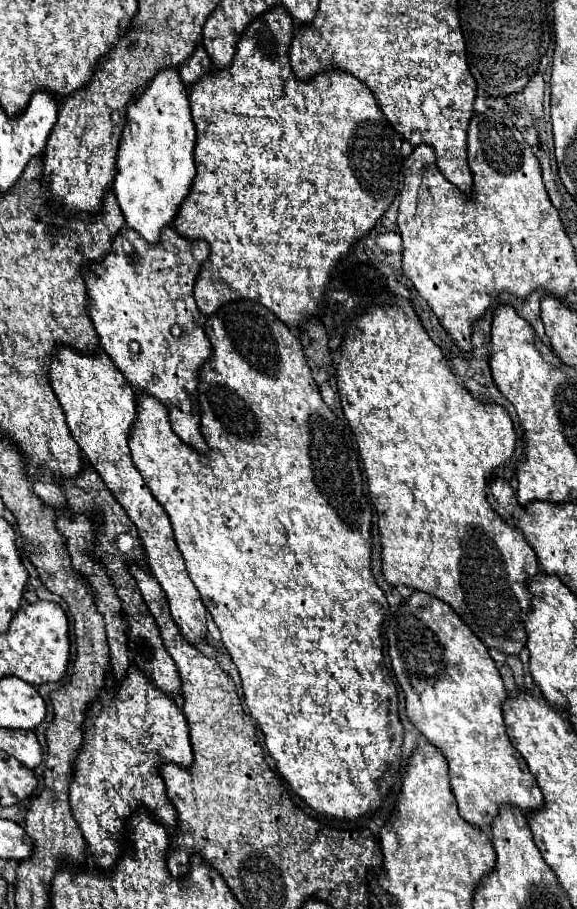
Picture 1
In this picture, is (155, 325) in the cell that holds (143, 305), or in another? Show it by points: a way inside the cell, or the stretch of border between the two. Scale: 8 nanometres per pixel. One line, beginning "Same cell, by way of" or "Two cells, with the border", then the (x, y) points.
Same cell, by way of (148, 314)

